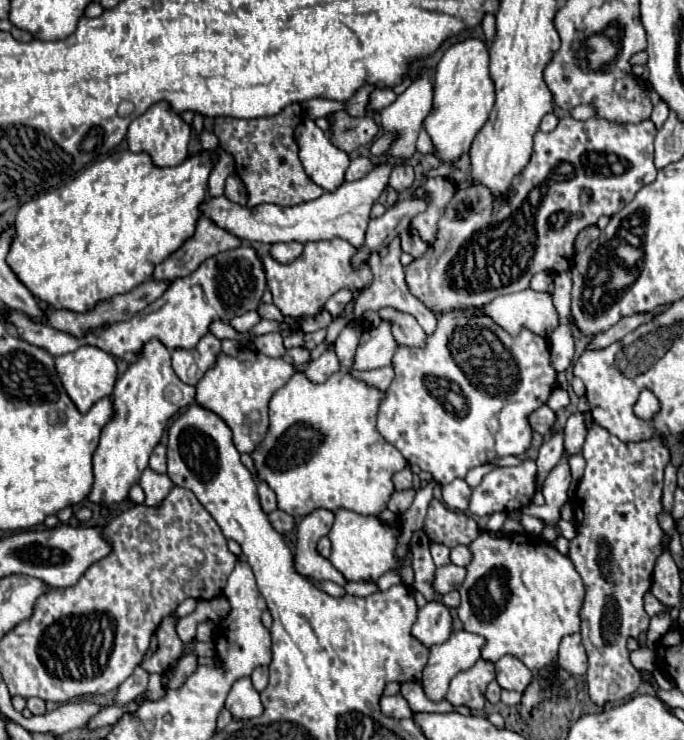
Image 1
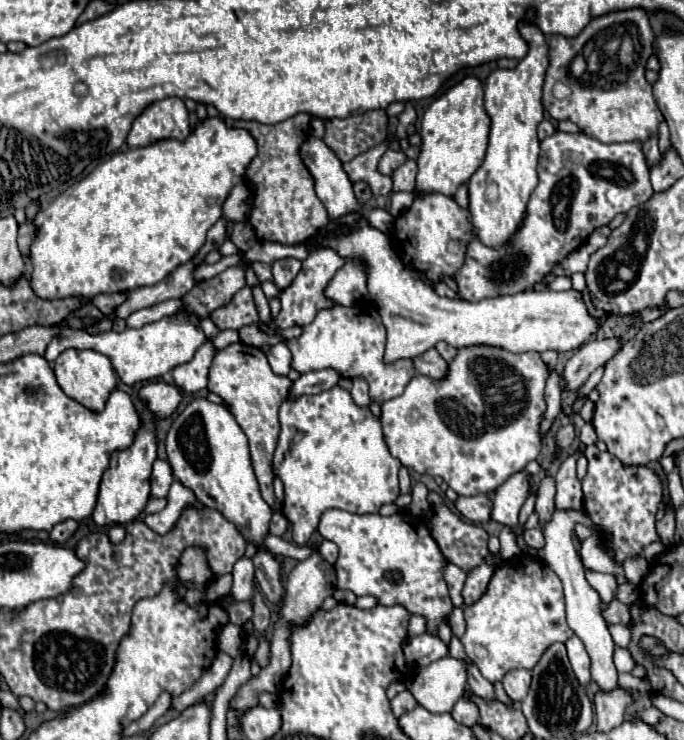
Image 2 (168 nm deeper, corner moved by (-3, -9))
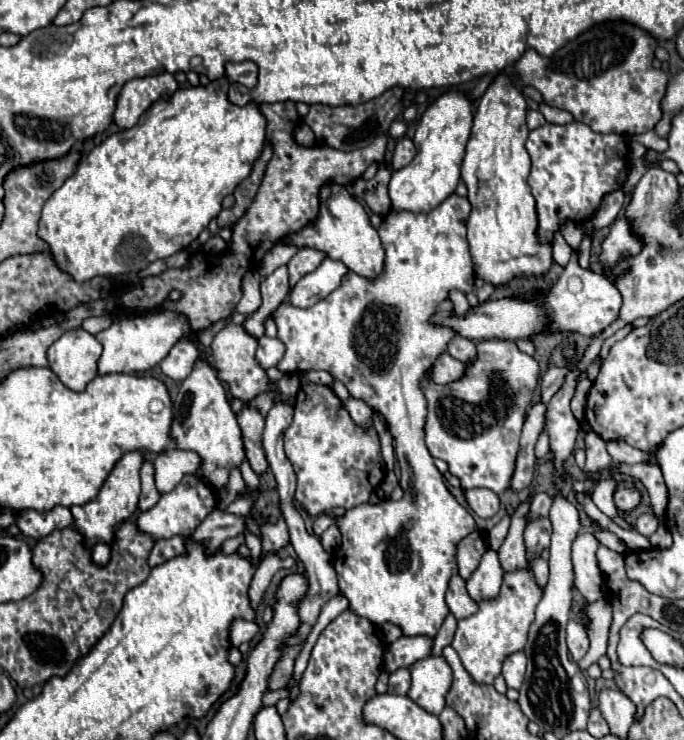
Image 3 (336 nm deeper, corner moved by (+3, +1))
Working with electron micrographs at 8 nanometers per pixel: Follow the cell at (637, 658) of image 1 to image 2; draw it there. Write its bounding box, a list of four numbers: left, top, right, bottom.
[614,646,634,672]

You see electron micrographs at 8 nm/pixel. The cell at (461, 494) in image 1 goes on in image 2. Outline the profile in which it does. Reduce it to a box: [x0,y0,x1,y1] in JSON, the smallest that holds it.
[454,494,492,524]

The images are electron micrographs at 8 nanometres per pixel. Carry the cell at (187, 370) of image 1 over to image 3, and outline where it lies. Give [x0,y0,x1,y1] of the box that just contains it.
[160,340,198,382]

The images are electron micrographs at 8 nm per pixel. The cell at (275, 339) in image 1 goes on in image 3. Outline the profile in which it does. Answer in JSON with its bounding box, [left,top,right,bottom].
[256,336,284,370]

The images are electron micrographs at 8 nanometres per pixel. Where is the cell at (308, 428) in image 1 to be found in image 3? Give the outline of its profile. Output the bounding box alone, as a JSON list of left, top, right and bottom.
[284,384,386,516]

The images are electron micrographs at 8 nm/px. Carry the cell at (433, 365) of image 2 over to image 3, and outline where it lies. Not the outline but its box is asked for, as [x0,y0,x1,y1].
[430,352,466,384]

